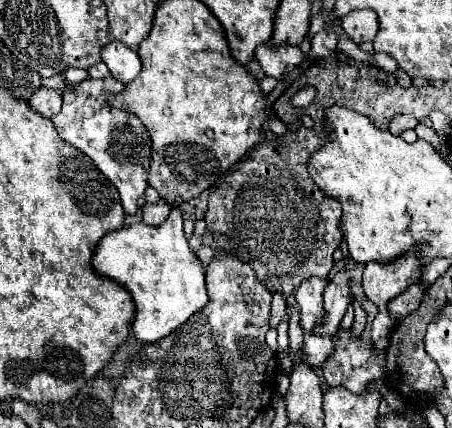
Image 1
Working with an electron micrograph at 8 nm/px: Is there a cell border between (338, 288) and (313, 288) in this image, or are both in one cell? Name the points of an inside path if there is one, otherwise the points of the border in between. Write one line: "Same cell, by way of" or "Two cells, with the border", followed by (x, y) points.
Two cells, with the border (314, 334), (314, 327), (326, 317), (323, 303), (324, 291), (326, 285), (329, 285), (331, 277)

